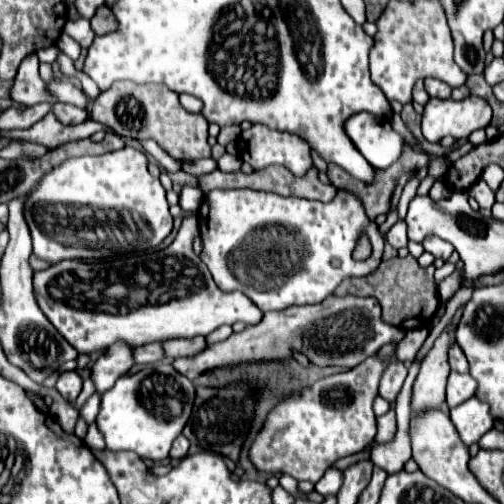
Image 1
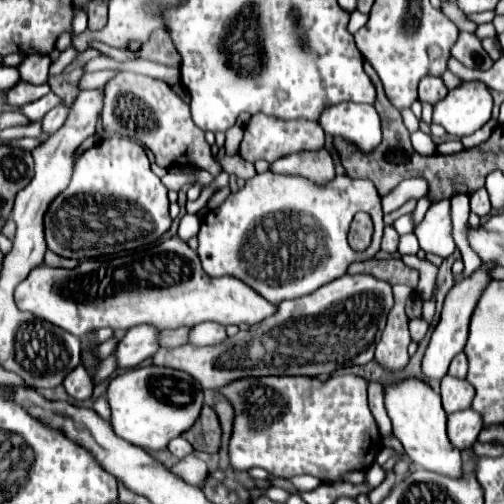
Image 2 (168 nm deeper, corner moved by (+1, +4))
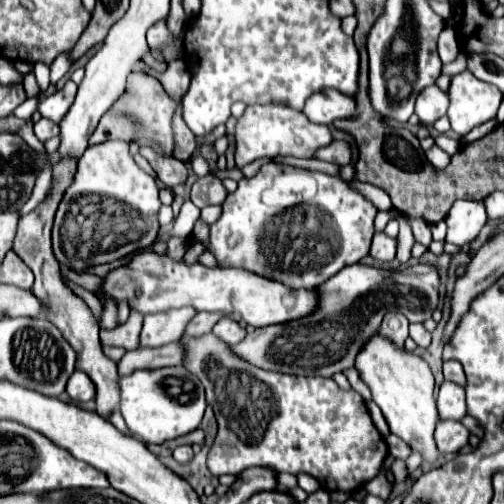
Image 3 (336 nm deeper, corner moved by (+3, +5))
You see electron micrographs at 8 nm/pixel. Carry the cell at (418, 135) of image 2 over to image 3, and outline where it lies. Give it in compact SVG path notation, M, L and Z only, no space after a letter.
M432 147L430 151L426 151L426 157L430 159L430 163L436 167L436 169L444 169L444 167L448 167L448 163L450 163L450 155L446 153L446 151L442 151L440 147Z

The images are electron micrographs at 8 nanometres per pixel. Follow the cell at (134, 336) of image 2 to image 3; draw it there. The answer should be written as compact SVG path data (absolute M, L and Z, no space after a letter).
M180 307L172 311L160 311L144 317L140 335L140 347L162 347L174 343L184 335L184 327L198 311L194 307Z

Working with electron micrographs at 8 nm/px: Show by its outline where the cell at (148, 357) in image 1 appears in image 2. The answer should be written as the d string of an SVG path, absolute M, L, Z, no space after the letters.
M178 328L178 330L162 330L158 334L158 346L160 348L178 348L186 344L188 340L188 328Z

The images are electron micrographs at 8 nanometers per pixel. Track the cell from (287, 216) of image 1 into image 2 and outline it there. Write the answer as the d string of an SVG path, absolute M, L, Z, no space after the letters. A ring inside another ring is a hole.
M264 172L246 180L246 184L238 192L232 192L218 208L208 210L204 214L198 232L198 256L202 260L202 268L212 278L236 276L238 280L246 282L252 290L256 290L262 298L270 300L272 304L280 304L288 298L312 294L318 286L324 286L340 278L342 274L346 274L346 268L352 262L364 262L374 258L374 254L380 250L382 230L384 220L380 196L370 180L352 180L348 176L336 176L330 184L316 186L306 178ZM356 212L368 212L376 228L372 244L364 252L354 252L346 240L350 222Z

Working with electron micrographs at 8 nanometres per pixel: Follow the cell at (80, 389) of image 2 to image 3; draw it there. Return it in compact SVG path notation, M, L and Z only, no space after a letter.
M74 371L72 377L68 379L66 393L70 395L72 401L76 401L76 403L86 403L86 401L92 401L92 399L94 399L96 387L94 387L92 379L90 379L84 371Z

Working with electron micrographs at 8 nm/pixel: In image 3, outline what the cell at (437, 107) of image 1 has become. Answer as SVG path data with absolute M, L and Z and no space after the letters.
M468 69L452 77L448 97L452 131L460 137L470 133L476 125L494 119L502 101L502 93L496 87L476 79Z

